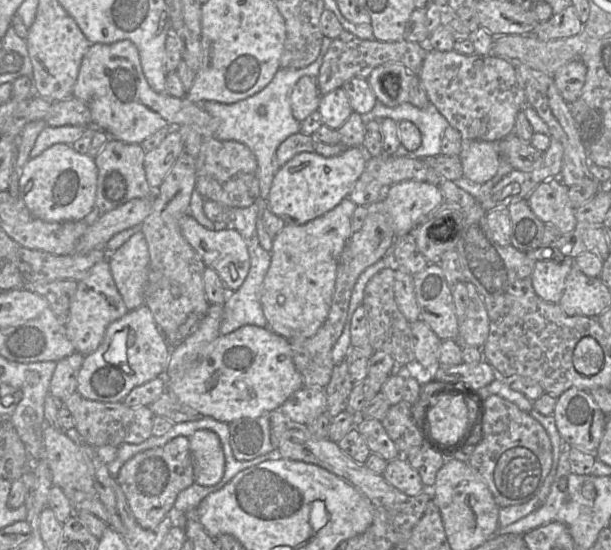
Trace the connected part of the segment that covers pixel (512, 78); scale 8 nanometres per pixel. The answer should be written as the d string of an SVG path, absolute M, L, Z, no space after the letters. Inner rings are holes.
M429 48L417 75L430 104L461 134L463 141L498 142L513 132L517 115L527 106L523 82L514 64L493 55L462 55Z

